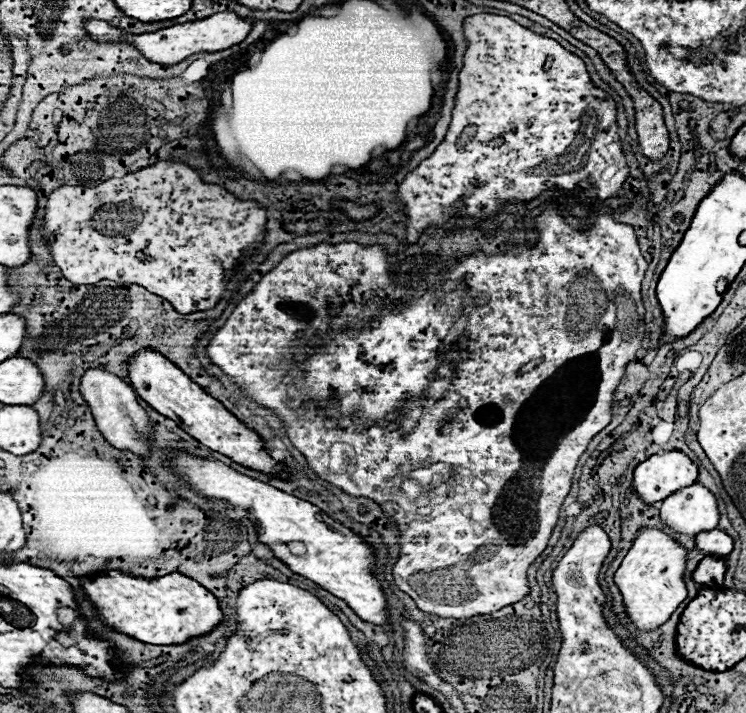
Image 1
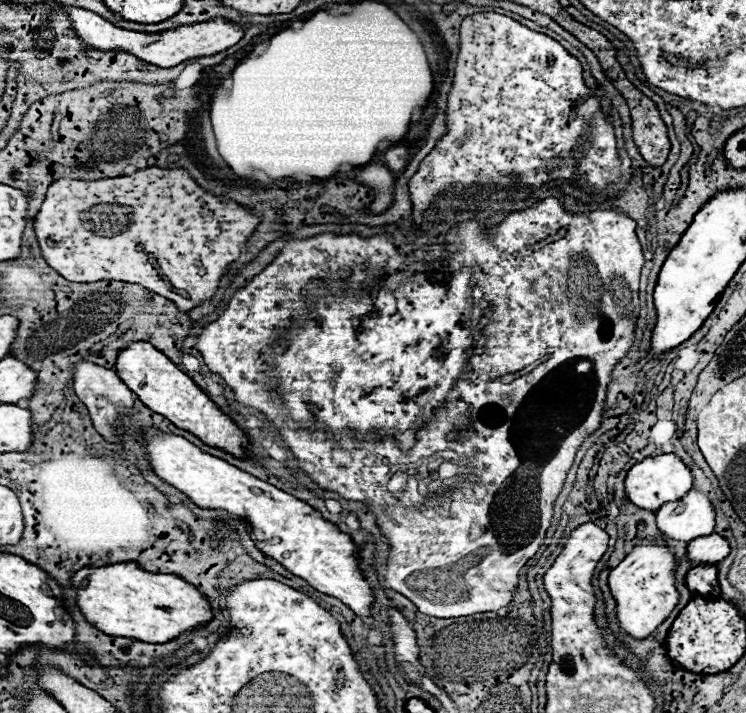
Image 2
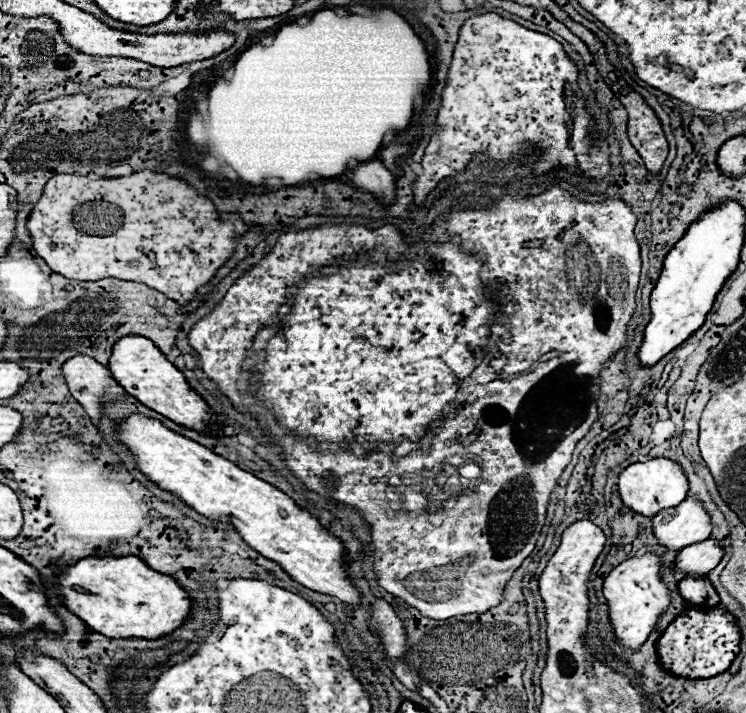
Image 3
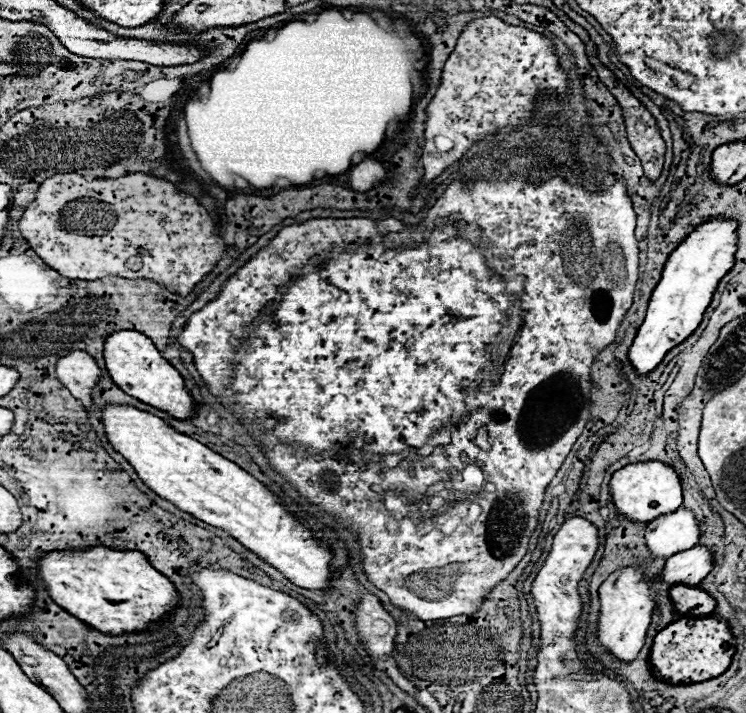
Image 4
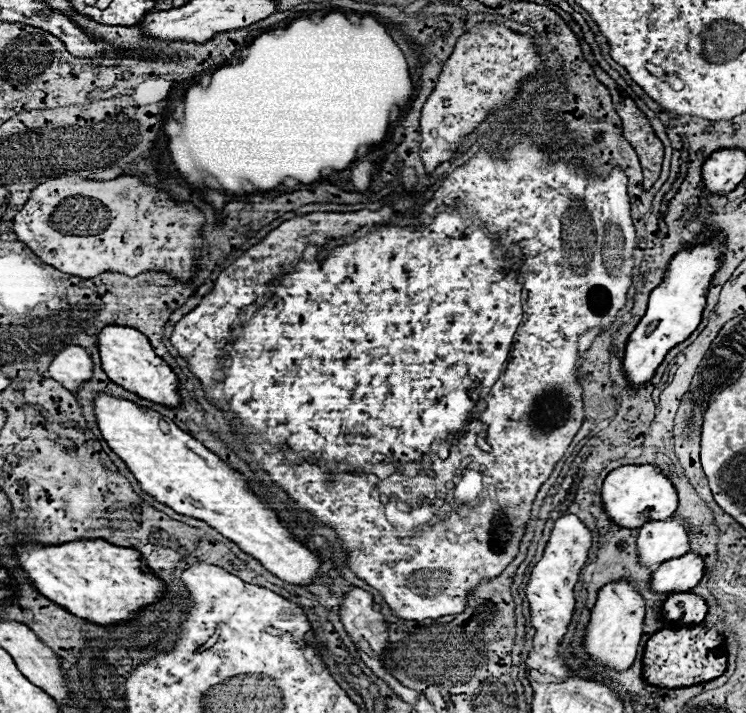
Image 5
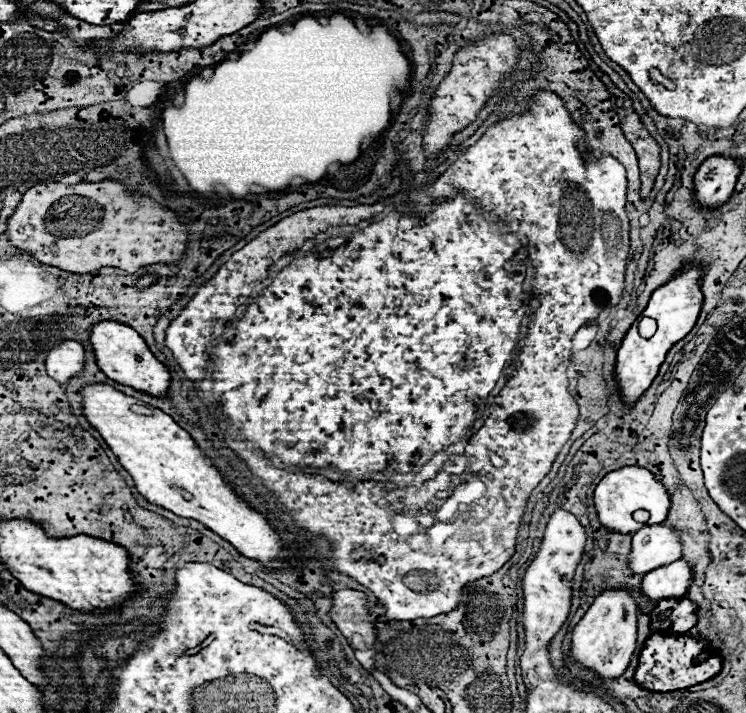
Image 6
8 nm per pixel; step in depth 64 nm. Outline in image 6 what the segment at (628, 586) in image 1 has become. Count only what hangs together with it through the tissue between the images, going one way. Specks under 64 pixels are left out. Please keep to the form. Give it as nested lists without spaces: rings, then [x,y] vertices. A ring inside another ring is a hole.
[[[608,590],[600,594],[572,630],[570,656],[600,680],[622,676],[636,648],[636,610],[636,602],[626,590]]]

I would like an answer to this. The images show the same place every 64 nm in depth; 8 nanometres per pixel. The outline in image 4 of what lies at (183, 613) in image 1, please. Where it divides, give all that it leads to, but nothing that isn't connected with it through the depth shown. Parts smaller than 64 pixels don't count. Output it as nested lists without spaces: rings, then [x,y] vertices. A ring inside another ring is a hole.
[[[108,546],[56,550],[36,560],[36,572],[58,606],[104,634],[146,630],[150,622],[164,618],[180,602],[174,584],[154,570],[138,550],[112,550]]]

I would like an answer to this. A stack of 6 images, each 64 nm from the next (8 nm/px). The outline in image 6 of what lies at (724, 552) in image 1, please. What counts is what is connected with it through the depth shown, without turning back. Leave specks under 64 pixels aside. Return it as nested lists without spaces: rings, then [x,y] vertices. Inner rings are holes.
[[[684,560],[672,562],[670,566],[662,566],[660,570],[652,570],[642,578],[642,592],[650,600],[666,600],[666,598],[682,598],[692,582],[692,566]]]

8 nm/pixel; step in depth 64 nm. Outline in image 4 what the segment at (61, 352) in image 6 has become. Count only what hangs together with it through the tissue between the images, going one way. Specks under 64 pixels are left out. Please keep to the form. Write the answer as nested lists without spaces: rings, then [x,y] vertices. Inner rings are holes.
[[[74,350],[62,356],[56,362],[56,376],[72,392],[74,398],[84,402],[86,408],[92,404],[90,392],[100,380],[100,368],[90,354],[82,350]]]

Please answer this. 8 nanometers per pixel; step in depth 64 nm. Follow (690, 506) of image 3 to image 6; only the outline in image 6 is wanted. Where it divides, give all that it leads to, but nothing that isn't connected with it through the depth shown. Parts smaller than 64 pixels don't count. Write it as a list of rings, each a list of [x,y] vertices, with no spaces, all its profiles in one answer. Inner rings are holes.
[[[644,526],[632,536],[628,568],[632,574],[648,574],[680,558],[680,540],[670,526]]]

